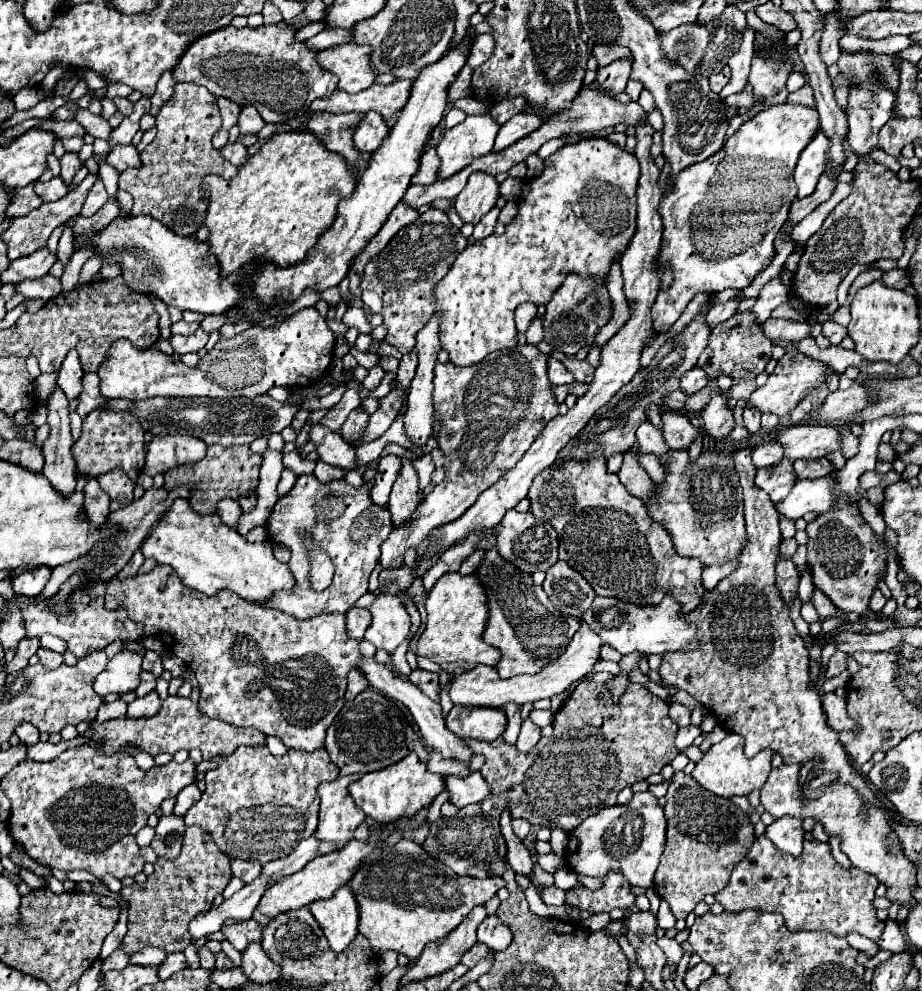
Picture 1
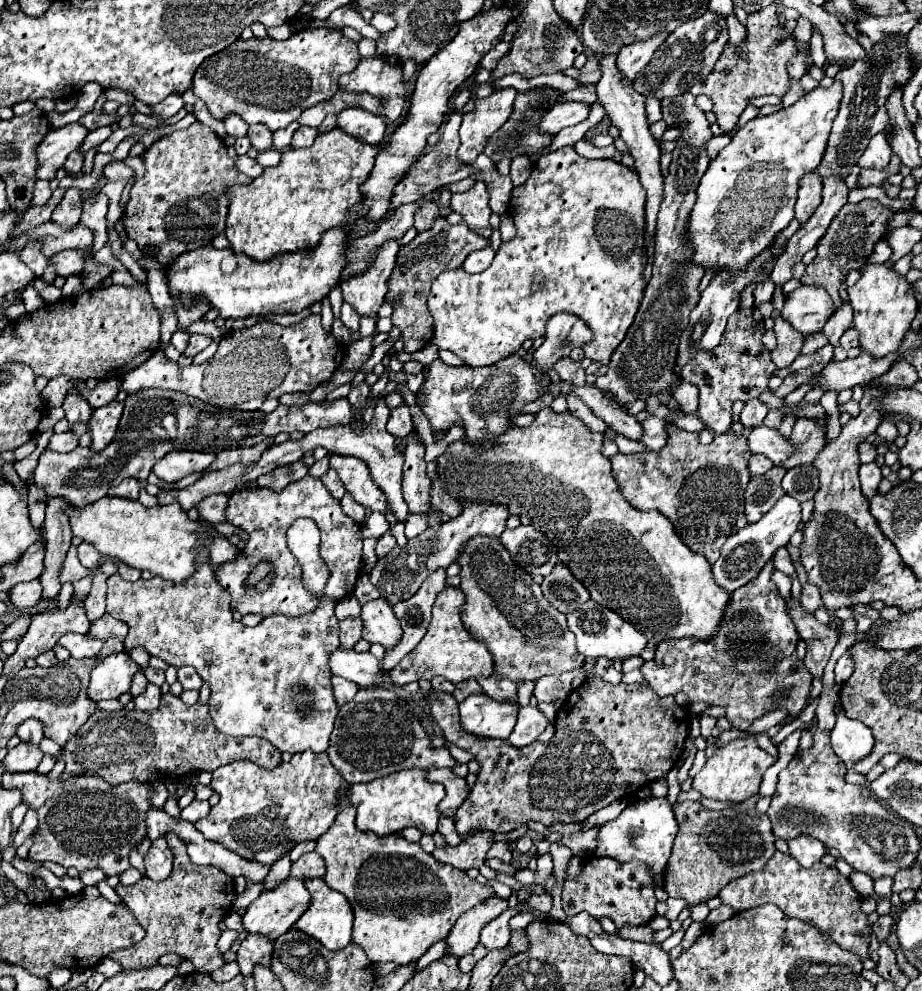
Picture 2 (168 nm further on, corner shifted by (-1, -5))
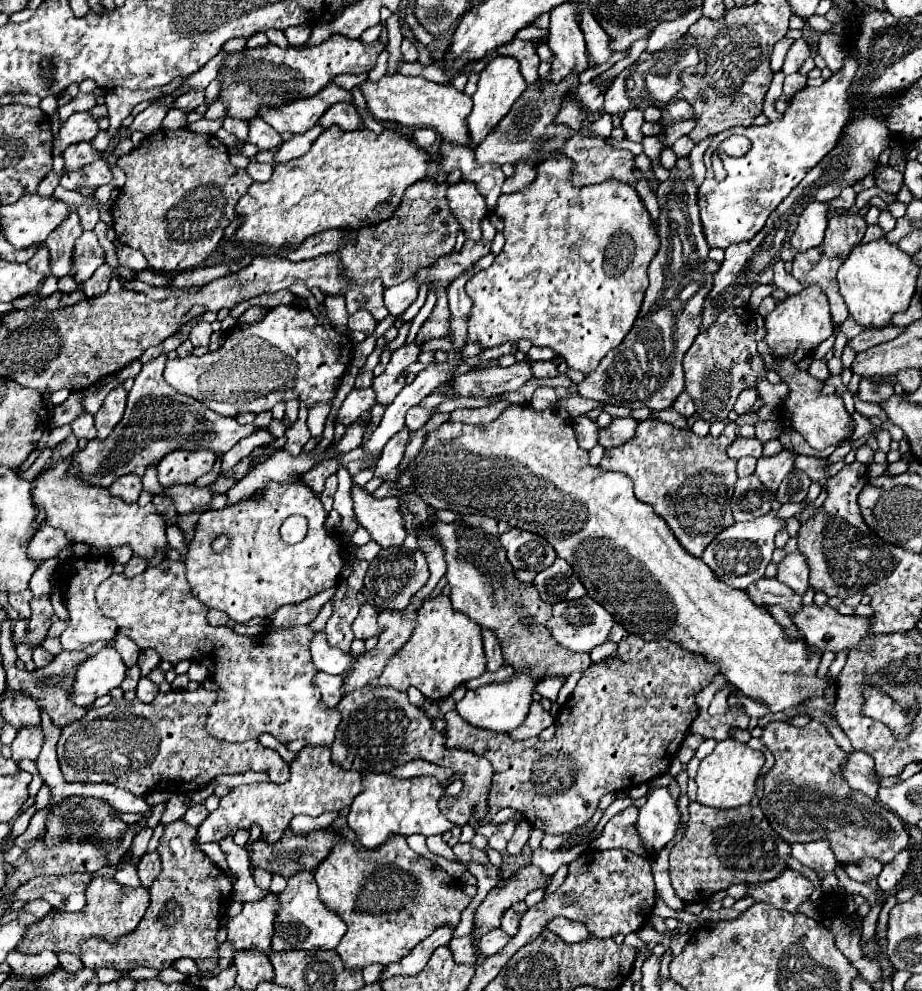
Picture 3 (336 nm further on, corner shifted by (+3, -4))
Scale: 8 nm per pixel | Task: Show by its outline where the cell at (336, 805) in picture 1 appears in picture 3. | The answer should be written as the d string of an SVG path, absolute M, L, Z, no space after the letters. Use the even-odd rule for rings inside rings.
M340 832L336 834L340 836L340 842L332 848L330 856L314 870L314 876L320 888L320 900L330 910L334 910L348 926L344 938L336 946L336 952L340 954L344 966L366 968L370 964L388 966L392 962L400 962L420 940L430 936L436 926L456 926L460 922L460 914L472 898L464 896L460 882L450 878L438 864L418 856L412 848L408 848L406 838L392 836L384 846L376 850L358 850Z

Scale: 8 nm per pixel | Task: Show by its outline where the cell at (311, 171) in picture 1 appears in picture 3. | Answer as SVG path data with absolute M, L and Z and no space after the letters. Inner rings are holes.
M338 126L326 128L312 144L308 154L294 158L286 164L276 164L274 174L268 182L254 182L248 188L248 192L244 194L244 198L240 198L236 206L236 212L240 218L244 218L244 224L236 230L234 238L242 246L262 244L278 250L280 246L286 244L298 246L300 242L304 242L304 238L314 236L328 228L352 230L362 228L366 224L378 224L382 220L390 220L394 216L394 210L398 210L406 188L426 178L430 160L432 156L426 150L416 148L416 144L412 144L408 134L402 134L394 128L384 128L380 134L366 128L354 132L344 132ZM378 204L386 206L378 212L376 210Z

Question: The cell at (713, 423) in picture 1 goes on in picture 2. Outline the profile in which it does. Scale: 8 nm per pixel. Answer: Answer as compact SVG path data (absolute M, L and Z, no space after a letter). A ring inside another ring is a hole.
M740 309L728 319L722 341L712 351L698 351L690 363L680 371L682 379L698 385L700 389L700 407L696 415L702 419L706 429L712 433L726 433L732 423L732 403L736 399L746 401L744 395L760 395L776 365L770 359L770 351L764 347L764 319L758 309Z

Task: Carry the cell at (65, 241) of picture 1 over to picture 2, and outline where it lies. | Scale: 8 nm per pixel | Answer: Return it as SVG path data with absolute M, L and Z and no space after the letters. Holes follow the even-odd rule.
M71 275L66 278L66 283L62 288L62 295L64 297L74 297L84 292L85 289L82 286L78 275Z

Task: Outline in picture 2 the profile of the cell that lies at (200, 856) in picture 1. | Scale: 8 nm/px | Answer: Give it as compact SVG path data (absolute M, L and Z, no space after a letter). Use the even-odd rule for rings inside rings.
M168 833L166 837L174 853L174 871L170 873L170 877L164 881L140 879L136 885L116 887L124 905L130 907L138 923L144 927L146 937L136 947L112 951L110 957L118 961L122 969L146 969L156 965L158 957L162 957L164 953L178 953L184 959L190 959L197 972L212 973L214 969L224 965L222 953L216 949L216 941L220 937L218 923L234 905L234 879L216 867L202 867L192 863L192 859L188 859L184 841L174 833Z

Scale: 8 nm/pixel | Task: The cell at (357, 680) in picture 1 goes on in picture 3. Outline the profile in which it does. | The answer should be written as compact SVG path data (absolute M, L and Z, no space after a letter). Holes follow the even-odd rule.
M318 672L312 680L320 692L322 692L322 700L328 704L328 706L336 706L340 702L340 686L342 686L342 676L330 676L330 674L324 674L324 672Z

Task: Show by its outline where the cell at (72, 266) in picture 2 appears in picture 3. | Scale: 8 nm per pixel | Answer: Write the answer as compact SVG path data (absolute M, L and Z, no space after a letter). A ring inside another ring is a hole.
M84 232L76 240L74 248L74 266L76 266L76 282L86 282L98 266L104 264L104 250L98 242L98 236L94 232Z

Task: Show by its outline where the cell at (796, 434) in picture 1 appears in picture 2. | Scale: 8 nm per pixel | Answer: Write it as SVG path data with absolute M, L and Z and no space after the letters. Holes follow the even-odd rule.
M764 425L752 429L748 437L748 447L752 453L762 453L766 455L774 465L784 463L788 455L794 455L796 449L792 447L792 441L784 437L778 429L768 429Z

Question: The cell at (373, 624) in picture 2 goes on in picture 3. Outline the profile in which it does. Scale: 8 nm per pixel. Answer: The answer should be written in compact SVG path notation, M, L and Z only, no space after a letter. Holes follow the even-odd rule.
M370 604L360 606L360 614L352 622L354 636L356 638L362 638L362 640L366 640L370 636L378 636L380 634L380 626L378 626L376 618L378 618L378 614L376 614L374 606L370 606Z

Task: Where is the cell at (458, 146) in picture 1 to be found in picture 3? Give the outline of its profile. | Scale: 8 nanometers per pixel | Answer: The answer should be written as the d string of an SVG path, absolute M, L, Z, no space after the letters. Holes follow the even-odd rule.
M498 56L480 72L478 90L472 96L474 108L472 108L472 114L468 116L468 128L470 128L470 140L472 140L470 146L472 148L476 148L484 140L484 136L488 136L492 126L496 126L510 112L512 104L516 102L516 98L520 98L520 94L524 94L526 86L528 84L520 74L518 62L512 60L512 56Z

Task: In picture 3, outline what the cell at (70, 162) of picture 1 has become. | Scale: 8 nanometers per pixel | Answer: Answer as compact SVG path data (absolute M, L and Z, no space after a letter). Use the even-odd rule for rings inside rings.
M80 142L80 144L72 144L64 150L64 160L66 160L66 168L68 170L78 170L84 164L90 164L94 160L98 160L102 154L98 150L92 148L90 142Z

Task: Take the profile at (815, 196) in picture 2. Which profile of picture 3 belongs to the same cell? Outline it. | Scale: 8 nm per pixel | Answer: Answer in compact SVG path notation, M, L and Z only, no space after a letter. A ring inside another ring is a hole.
M810 202L806 206L806 210L800 216L798 228L792 236L792 248L796 248L796 252L806 252L810 248L820 246L820 242L824 240L824 230L826 230L826 212L828 208L820 202Z

